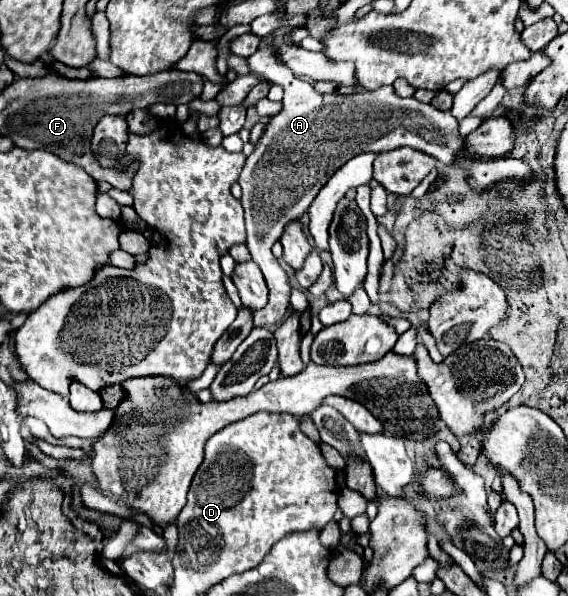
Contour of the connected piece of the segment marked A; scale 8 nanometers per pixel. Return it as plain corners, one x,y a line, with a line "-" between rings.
276,33
262,37
260,49
244,59
248,69
276,83
284,89
284,109
270,119
256,149
246,157
240,173
242,207
246,213
246,247
252,261
260,267
268,285
268,303
260,311
254,311
254,327
274,325
286,317
290,307
290,283
286,271
272,255
274,241
280,239
284,225
302,217
310,203
318,195
320,187
330,175
342,167
350,157
366,151
382,153
398,147
412,147
436,157
440,163
452,167
466,167
466,181
472,191
488,191
496,183
512,181
516,185
530,183
536,175
522,159
512,157
466,157
466,137
458,133
458,119
450,111
436,109
430,103
420,103
414,97
402,99
394,93
394,87
382,87
376,91
358,91
352,95
322,95
316,93
308,81
298,79
292,69
276,53

